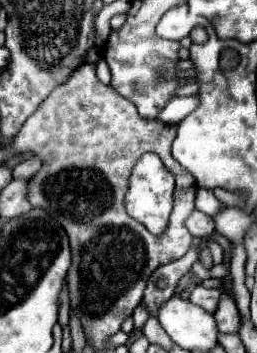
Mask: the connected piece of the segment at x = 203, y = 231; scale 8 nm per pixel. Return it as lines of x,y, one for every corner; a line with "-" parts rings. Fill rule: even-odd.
195,211
195,213
187,219
187,229
189,229
193,235
197,235
199,239
205,239
205,237
209,237
209,235
215,233
215,221
213,221
213,217
207,217
205,213

